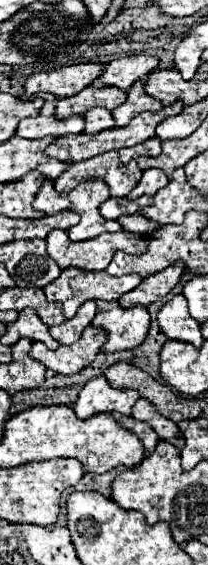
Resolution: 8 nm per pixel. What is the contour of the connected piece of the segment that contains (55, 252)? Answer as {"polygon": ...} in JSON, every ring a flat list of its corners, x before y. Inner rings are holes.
{"polygon":[[53,229,47,235,47,253,57,261,57,265,61,269,79,267,79,269,85,269,85,271,103,271,111,263,115,251,125,251,129,255,141,255,141,253,145,253,145,239,141,235,135,235,135,233,129,233,129,231,103,233,101,237,95,237,91,241,79,241,79,243,71,241,67,237,67,231,61,231,61,229]]}

